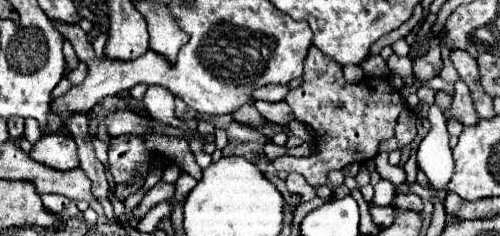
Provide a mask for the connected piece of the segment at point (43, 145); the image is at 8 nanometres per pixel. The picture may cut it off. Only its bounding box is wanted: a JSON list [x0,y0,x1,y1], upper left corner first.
[29,135,79,171]

